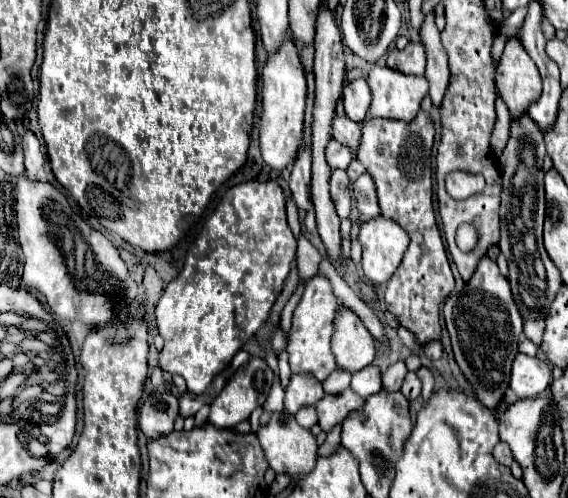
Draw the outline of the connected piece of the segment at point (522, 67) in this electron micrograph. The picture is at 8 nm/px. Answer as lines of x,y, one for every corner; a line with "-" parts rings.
511,37
497,67
497,91
511,119
521,119
541,95
541,77
525,47

